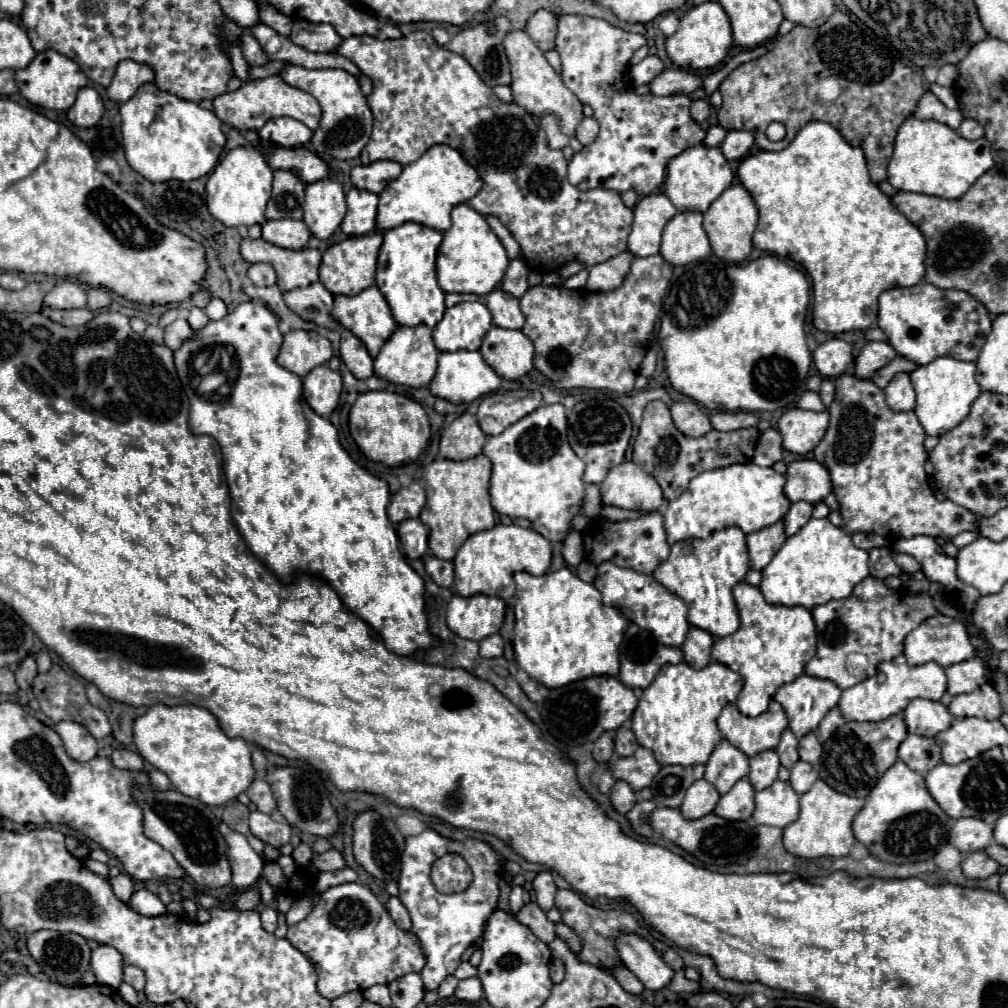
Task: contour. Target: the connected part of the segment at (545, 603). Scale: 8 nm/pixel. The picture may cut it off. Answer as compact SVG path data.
M567 567L539 577L529 573L515 573L513 579L516 584L513 649L519 669L523 669L531 679L549 689L563 687L571 681L579 681L593 675L615 677L619 673L619 645L629 623L623 617L621 609L607 607L601 601L601 593L591 583L581 581Z

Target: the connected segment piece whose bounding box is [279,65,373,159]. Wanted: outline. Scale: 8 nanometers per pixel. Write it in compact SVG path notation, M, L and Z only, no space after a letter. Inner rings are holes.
M285 65L279 77L291 87L311 93L323 109L321 123L313 131L311 147L315 151L341 151L341 159L355 159L367 145L373 127L373 115L359 81L343 69L305 69L299 65Z

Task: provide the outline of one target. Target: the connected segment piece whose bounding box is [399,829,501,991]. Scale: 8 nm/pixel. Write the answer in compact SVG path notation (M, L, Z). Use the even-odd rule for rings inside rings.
M425 829L421 835L407 837L405 853L401 859L401 877L399 877L399 899L407 907L413 927L411 933L421 943L421 949L425 953L425 967L421 971L421 979L427 991L433 991L439 987L439 983L453 975L457 965L461 963L461 955L469 945L481 945L483 941L483 929L487 925L487 917L497 907L499 899L499 879L501 879L501 867L499 867L499 855L479 839L465 839L465 841L451 841L435 833L433 829ZM445 853L463 853L465 861L473 869L473 883L463 893L443 895L435 889L431 883L431 865L437 857L443 857Z

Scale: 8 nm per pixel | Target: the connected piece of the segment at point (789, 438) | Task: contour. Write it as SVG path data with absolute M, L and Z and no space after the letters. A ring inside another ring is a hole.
M791 407L779 419L779 433L783 437L783 449L795 455L807 455L819 445L829 425L829 413L815 413Z

